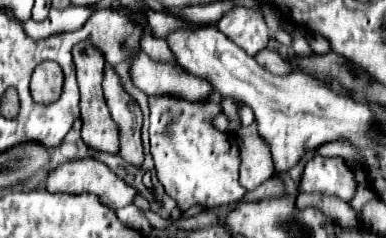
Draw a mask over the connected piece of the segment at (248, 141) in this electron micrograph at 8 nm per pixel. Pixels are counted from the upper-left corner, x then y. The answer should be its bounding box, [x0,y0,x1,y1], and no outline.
[239,121,273,191]

